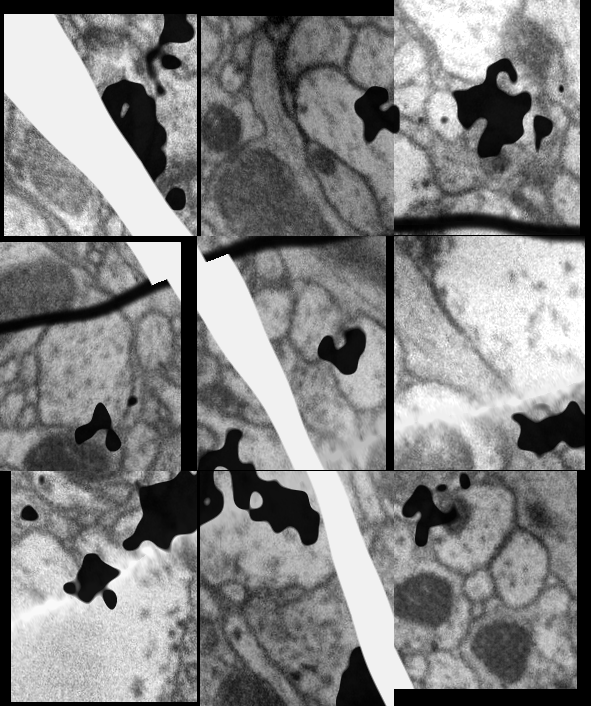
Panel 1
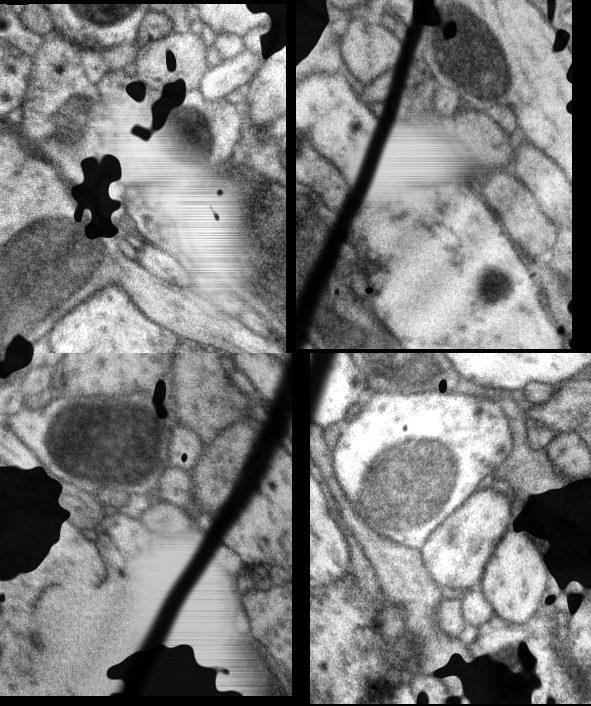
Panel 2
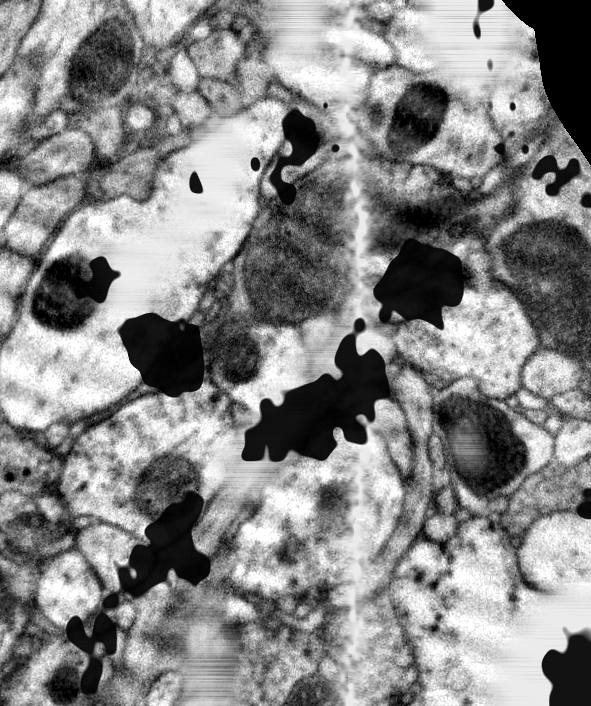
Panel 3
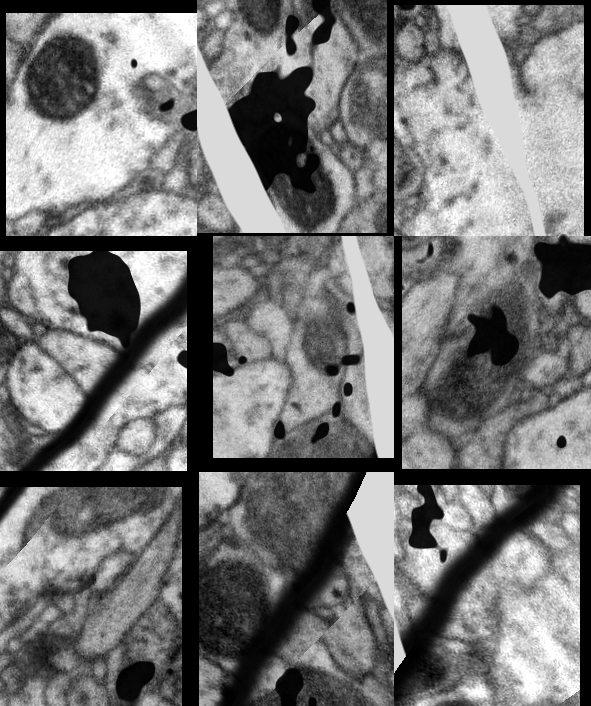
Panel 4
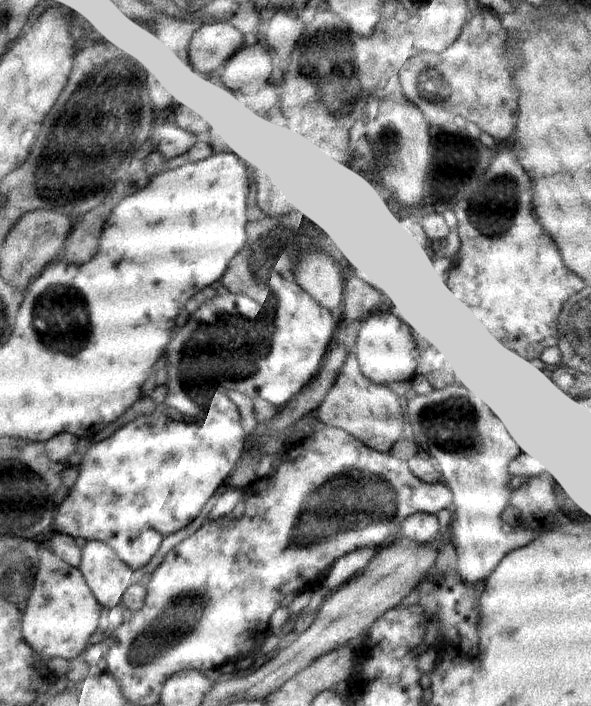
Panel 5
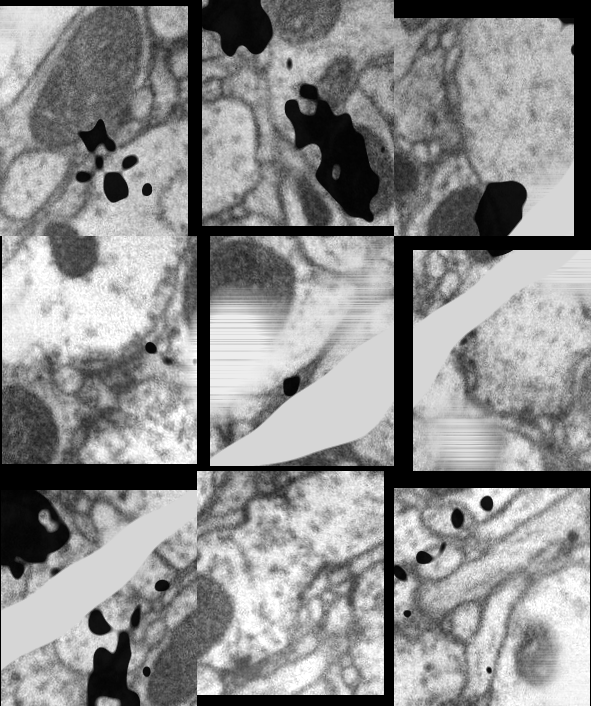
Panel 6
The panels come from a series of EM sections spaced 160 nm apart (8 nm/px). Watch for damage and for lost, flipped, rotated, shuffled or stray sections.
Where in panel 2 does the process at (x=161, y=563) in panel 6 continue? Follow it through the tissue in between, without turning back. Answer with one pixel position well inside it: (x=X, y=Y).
(x=457, y=551)

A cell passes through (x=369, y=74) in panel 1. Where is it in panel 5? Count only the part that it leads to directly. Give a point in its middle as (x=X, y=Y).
(x=212, y=45)

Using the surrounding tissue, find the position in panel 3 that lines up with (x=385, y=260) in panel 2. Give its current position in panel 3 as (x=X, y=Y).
(x=183, y=271)

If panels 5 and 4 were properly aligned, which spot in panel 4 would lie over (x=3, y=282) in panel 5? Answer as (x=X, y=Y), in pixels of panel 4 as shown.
(x=12, y=34)

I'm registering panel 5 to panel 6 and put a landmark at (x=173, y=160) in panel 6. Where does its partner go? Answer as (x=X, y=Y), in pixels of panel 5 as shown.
(x=181, y=214)

